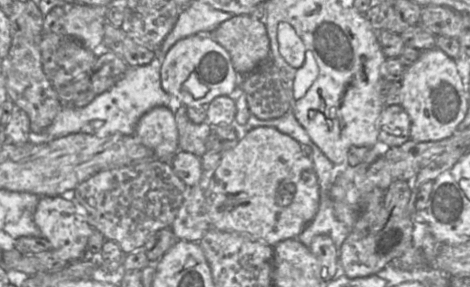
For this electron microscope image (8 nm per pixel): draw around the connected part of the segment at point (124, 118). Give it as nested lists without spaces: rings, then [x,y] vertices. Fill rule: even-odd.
[[[157,57],[147,65],[128,67],[112,88],[97,95],[87,106],[82,108],[63,106],[42,133],[35,134],[30,131],[29,141],[33,144],[46,145],[54,139],[72,133],[87,133],[99,138],[115,133],[131,135],[134,134],[135,126],[141,116],[154,107],[167,107],[175,115],[182,105],[177,97],[170,96],[163,90],[161,68],[162,63]]]

